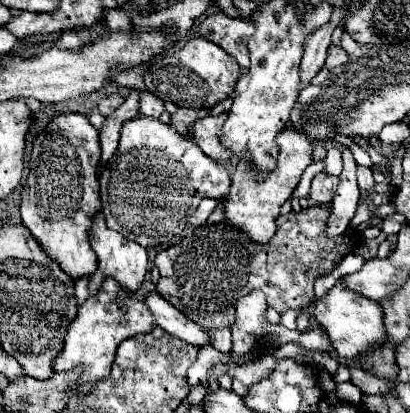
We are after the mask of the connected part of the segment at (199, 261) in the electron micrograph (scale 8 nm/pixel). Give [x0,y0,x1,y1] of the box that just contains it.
[155,207,363,327]

